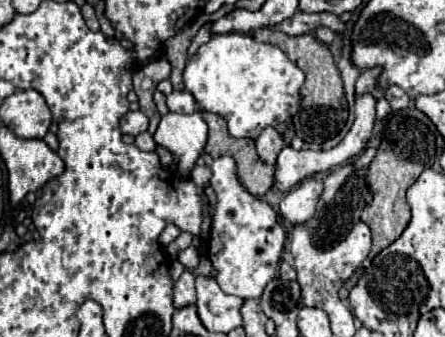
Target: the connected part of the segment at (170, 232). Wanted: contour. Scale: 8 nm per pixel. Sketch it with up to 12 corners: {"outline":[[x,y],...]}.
{"outline":[[167,224],[159,242],[167,246],[181,234],[175,224]]}

